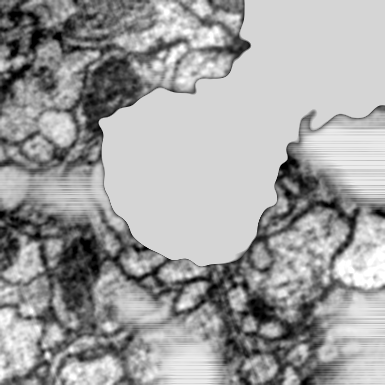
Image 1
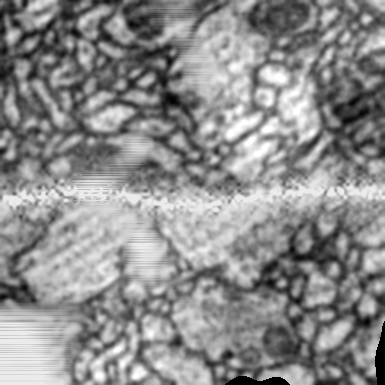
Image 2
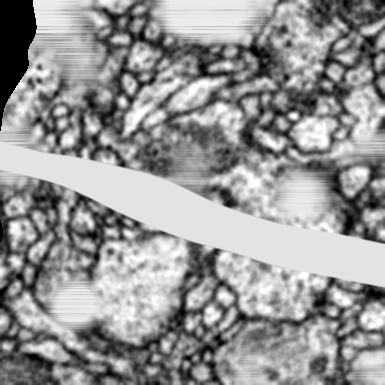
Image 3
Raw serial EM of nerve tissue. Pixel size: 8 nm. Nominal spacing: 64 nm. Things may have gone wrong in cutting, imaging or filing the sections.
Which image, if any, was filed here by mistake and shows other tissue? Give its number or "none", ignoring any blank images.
1

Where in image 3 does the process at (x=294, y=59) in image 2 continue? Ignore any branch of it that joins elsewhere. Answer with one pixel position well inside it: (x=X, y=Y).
(x=359, y=96)

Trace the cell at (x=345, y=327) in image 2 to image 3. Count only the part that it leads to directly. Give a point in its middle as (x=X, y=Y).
(x=367, y=360)

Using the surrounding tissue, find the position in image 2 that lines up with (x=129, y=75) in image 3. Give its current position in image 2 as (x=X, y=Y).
(x=59, y=84)

